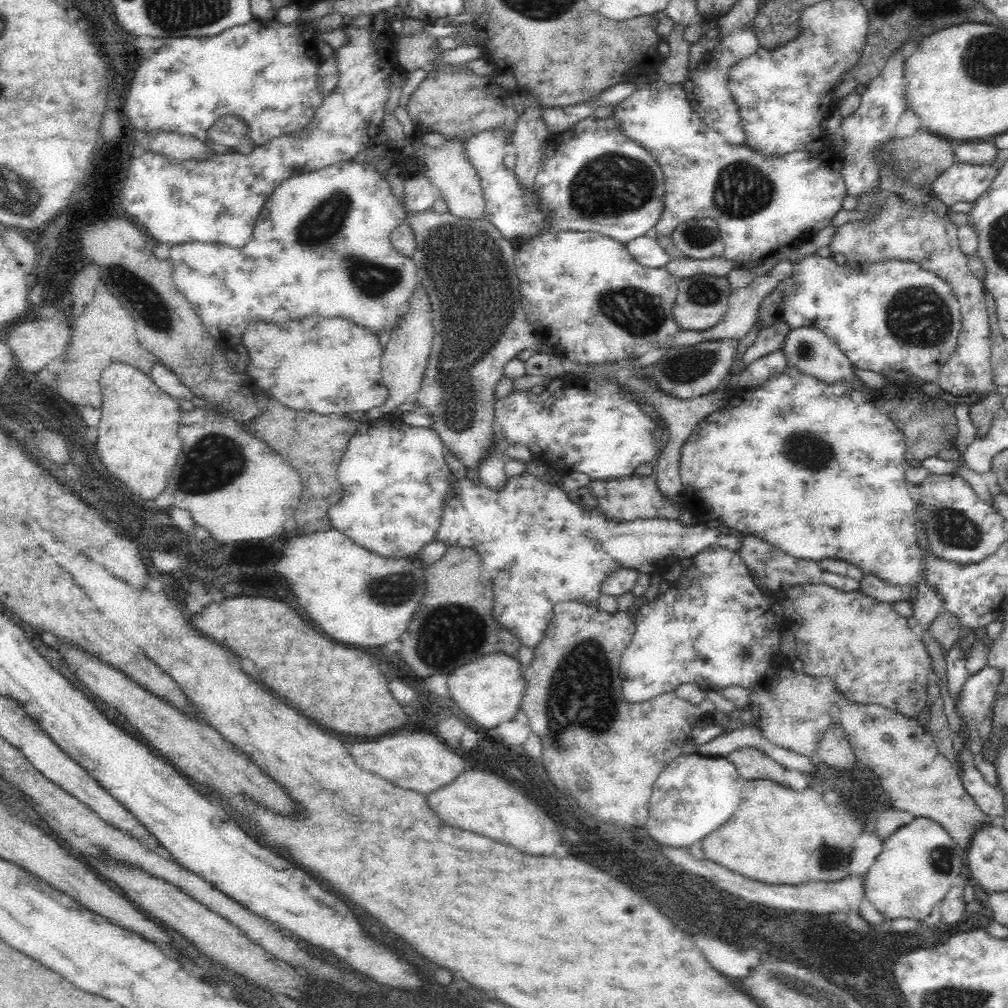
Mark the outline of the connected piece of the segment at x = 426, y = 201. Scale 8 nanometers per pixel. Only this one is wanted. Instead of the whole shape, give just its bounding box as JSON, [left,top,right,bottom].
[404,172,436,216]

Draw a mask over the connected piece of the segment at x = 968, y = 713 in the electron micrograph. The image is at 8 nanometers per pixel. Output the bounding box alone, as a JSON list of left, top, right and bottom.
[956,666,1002,734]

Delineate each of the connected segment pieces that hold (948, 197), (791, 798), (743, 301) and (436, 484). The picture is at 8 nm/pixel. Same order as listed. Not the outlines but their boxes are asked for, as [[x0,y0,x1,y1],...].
[[932,154,1004,208],[702,780,864,884],[702,260,794,342],[328,420,458,560]]

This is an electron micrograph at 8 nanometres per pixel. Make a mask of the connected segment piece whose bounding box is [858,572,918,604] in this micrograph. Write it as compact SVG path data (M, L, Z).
M862 574L862 580L858 584L860 592L866 596L872 596L874 600L880 600L884 604L896 604L896 602L916 602L918 600L918 588L916 586L902 586L902 584L888 584L886 580L874 576L874 574Z

